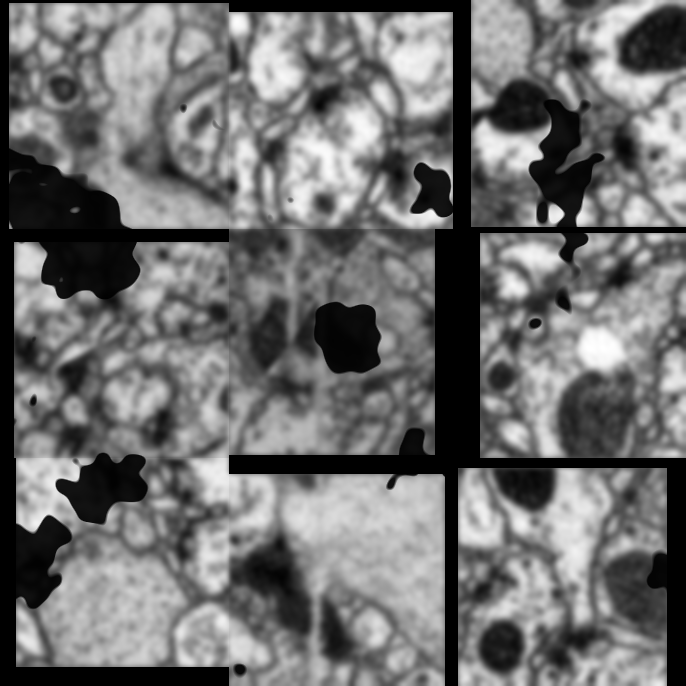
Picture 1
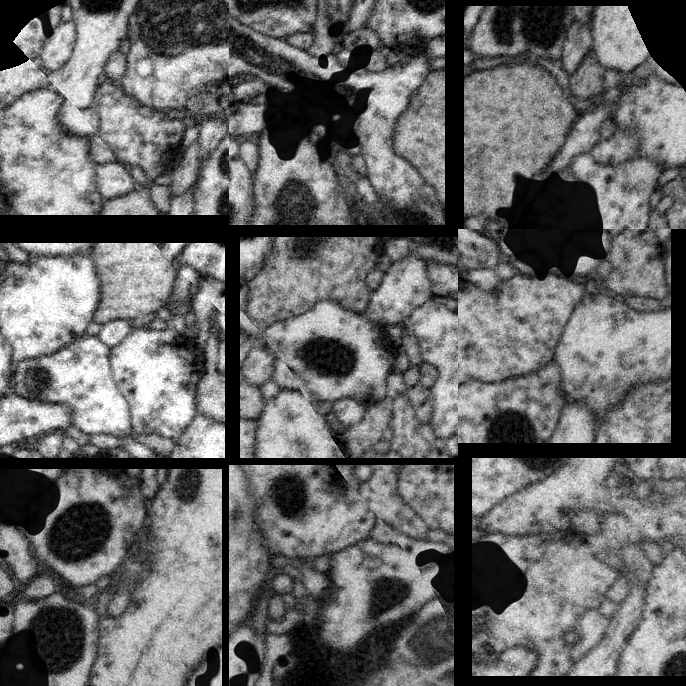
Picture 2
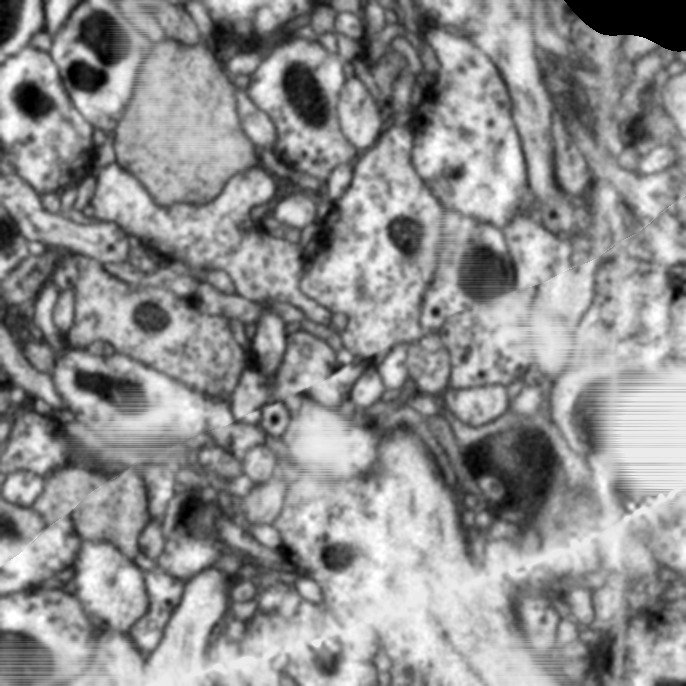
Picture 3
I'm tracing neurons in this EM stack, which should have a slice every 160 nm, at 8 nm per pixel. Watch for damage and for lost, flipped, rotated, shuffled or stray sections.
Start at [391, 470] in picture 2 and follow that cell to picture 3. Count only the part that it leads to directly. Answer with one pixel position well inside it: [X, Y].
[480, 406]

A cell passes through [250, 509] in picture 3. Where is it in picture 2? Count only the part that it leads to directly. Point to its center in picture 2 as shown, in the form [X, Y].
[215, 397]

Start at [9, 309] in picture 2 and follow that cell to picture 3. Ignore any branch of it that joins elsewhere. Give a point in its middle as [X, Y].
[111, 586]

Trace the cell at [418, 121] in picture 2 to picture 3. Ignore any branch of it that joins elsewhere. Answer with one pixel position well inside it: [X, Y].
[180, 136]

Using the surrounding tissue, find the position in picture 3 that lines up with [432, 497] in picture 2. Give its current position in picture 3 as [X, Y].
[488, 353]

